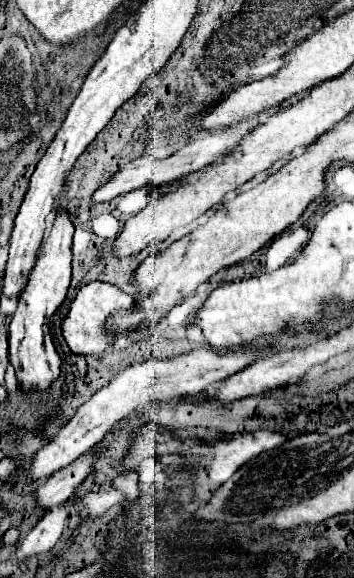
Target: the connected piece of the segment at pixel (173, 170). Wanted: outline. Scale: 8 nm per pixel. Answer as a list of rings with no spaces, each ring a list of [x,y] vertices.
[[[264,113],[264,115],[258,115],[240,122],[240,125],[236,127],[230,127],[226,131],[214,131],[214,132],[200,132],[197,134],[192,143],[188,143],[184,149],[180,149],[178,153],[166,157],[166,159],[152,159],[150,155],[144,155],[144,157],[138,157],[134,161],[128,161],[126,165],[122,165],[104,185],[100,185],[100,189],[94,191],[92,195],[92,203],[104,203],[104,201],[110,201],[122,193],[128,193],[128,191],[134,191],[138,187],[144,187],[144,185],[152,185],[152,187],[162,187],[190,171],[198,171],[202,167],[206,167],[209,164],[218,161],[222,158],[222,155],[226,155],[234,145],[237,145],[244,135],[250,132],[250,129],[255,129],[262,121],[264,117],[270,115],[270,113]]]

